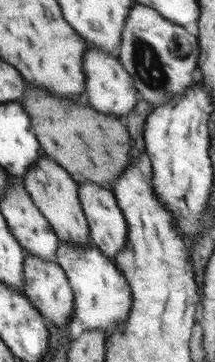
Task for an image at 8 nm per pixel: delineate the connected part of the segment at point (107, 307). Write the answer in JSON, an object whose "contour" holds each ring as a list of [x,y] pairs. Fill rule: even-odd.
{"contour":[[[60,240],[60,247],[57,248],[57,263],[65,269],[65,273],[69,276],[70,285],[73,286],[74,301],[77,302],[75,316],[78,317],[78,320],[81,320],[84,329],[86,331],[100,329],[104,332],[110,332],[110,336],[114,334],[113,332],[121,331],[121,328],[125,325],[123,322],[127,319],[132,306],[132,296],[128,282],[122,276],[116,261],[111,261],[93,243],[77,245],[70,241]]]}

